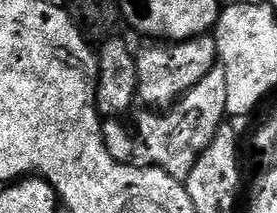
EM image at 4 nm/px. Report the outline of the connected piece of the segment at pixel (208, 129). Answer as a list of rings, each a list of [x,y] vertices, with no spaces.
[[[217,65],[191,87],[181,99],[177,99],[163,113],[148,113],[140,119],[140,148],[132,147],[132,131],[119,118],[112,117],[103,124],[104,144],[120,163],[129,161],[147,161],[151,166],[160,167],[166,173],[181,181],[187,180],[194,169],[196,160],[214,141],[214,137],[225,126],[226,109],[226,73]]]

